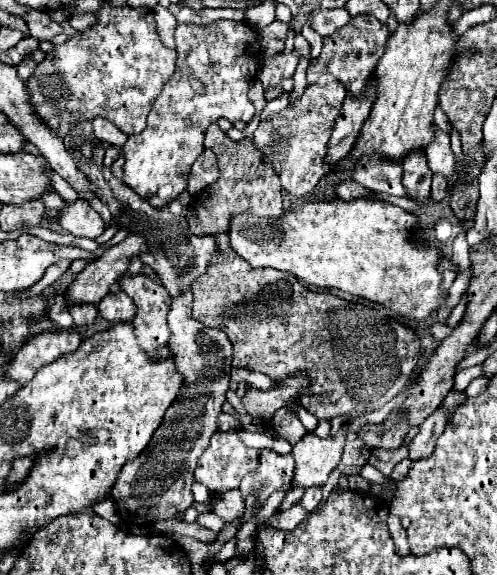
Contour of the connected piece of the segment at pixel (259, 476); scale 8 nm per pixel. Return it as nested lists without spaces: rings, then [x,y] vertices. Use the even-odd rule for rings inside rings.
[[[262,449],[258,469],[248,473],[248,479],[244,479],[240,483],[238,489],[242,491],[244,501],[248,495],[254,495],[254,491],[256,491],[256,511],[266,503],[266,499],[274,491],[290,491],[292,489],[290,457],[292,455],[280,455],[270,449]]]

